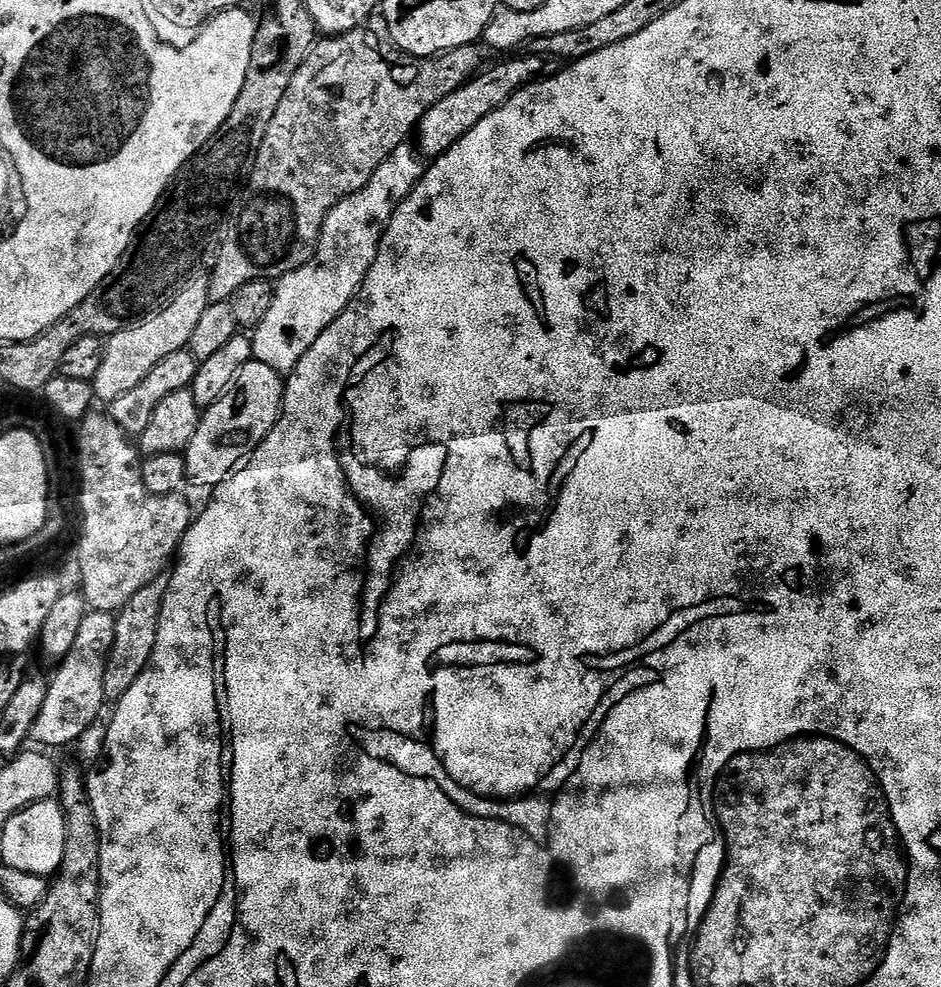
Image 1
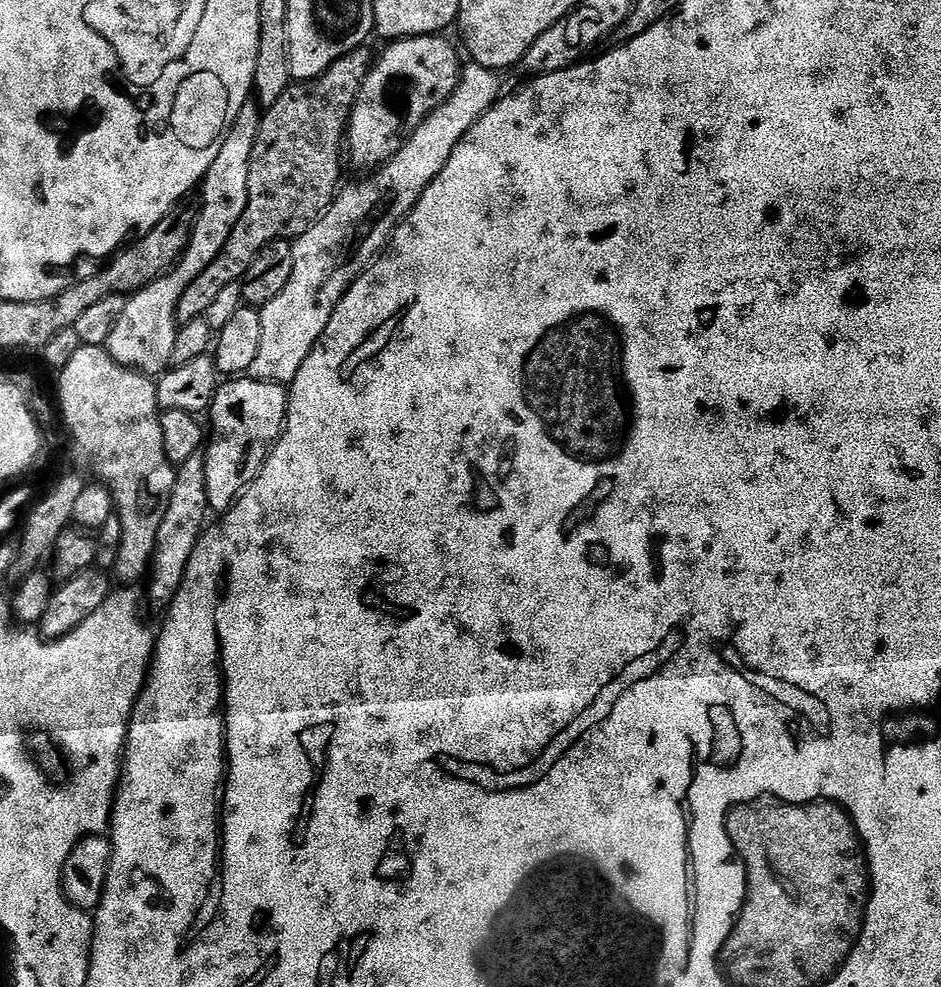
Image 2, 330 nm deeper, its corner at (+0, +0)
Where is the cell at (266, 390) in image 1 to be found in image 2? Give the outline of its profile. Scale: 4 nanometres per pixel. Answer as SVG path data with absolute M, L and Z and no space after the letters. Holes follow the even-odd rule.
M232 378L221 383L212 399L210 439L206 444L206 494L213 513L223 514L260 472L264 459L280 438L288 418L289 389L269 380Z

